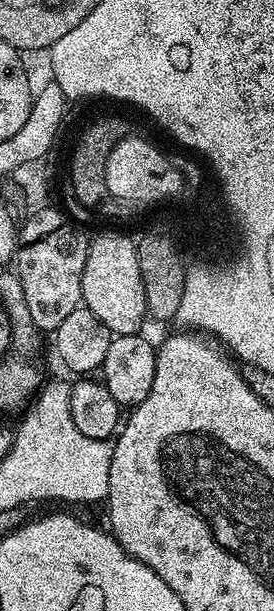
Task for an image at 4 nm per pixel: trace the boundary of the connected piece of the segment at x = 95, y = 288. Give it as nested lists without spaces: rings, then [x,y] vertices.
[[[99,234],[90,239],[85,260],[85,272],[81,276],[82,305],[105,324],[112,335],[137,334],[144,328],[143,321],[148,321],[145,304],[145,280],[141,280],[141,264],[137,264],[137,242],[127,234]]]

